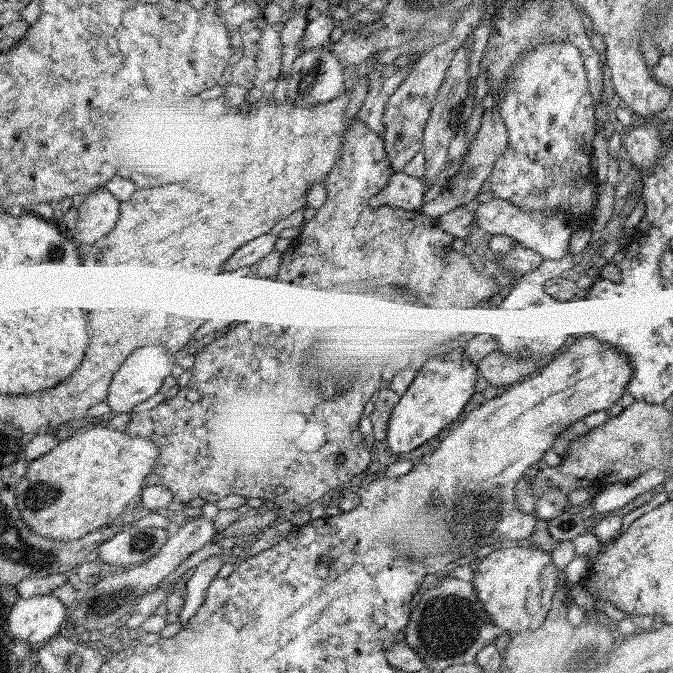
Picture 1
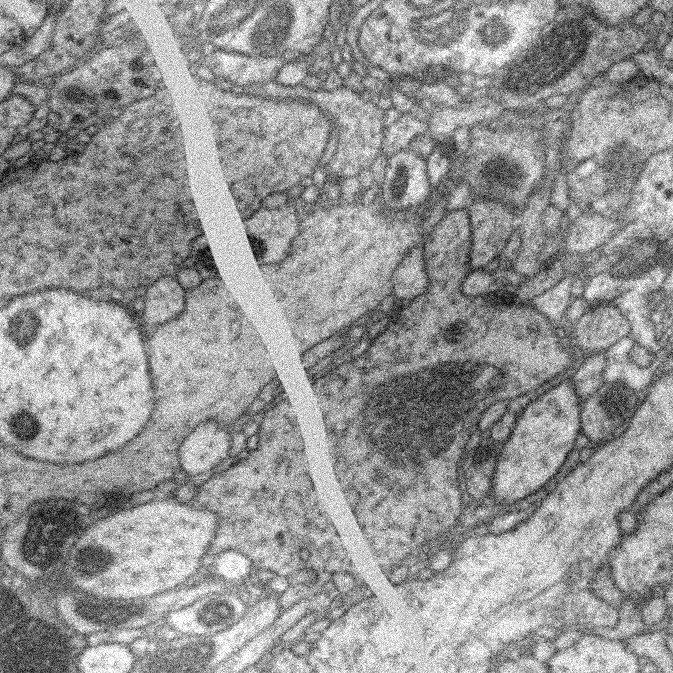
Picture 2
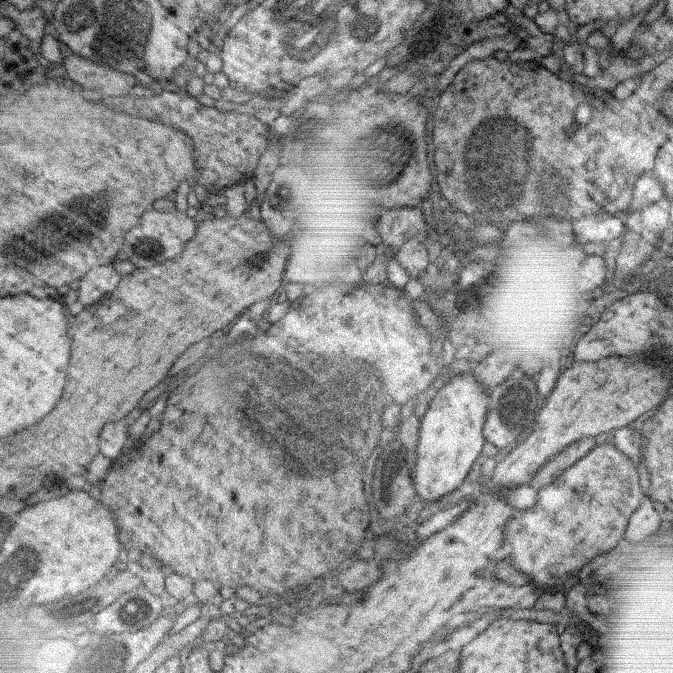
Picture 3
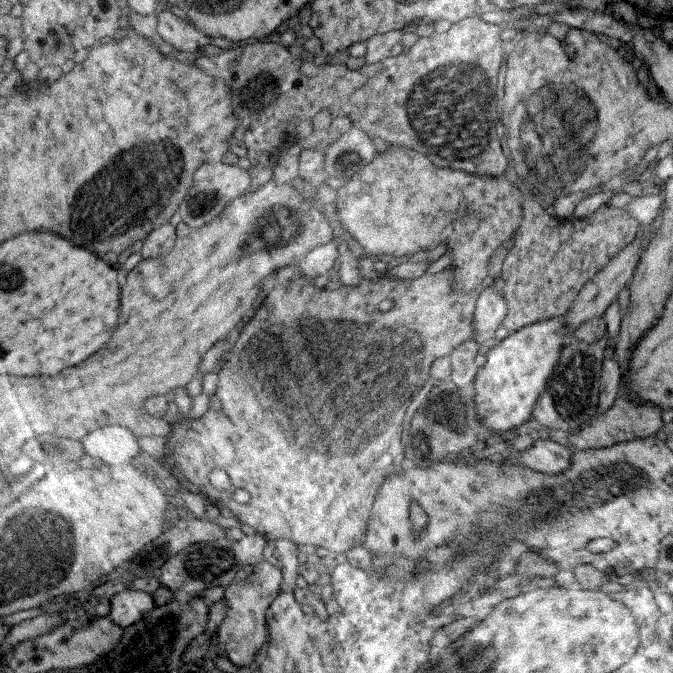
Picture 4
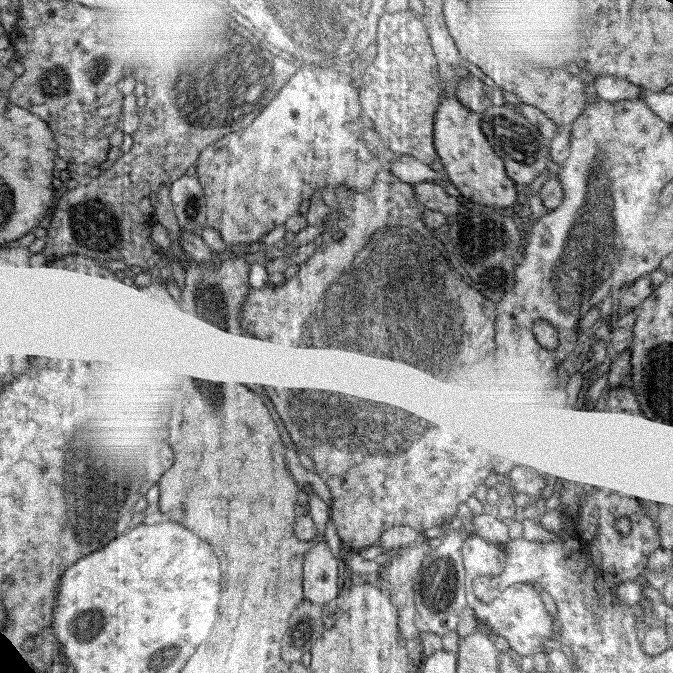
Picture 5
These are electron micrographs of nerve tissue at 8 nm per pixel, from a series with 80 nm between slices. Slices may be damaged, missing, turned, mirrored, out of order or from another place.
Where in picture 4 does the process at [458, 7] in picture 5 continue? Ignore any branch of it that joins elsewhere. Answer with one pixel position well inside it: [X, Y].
[656, 275]

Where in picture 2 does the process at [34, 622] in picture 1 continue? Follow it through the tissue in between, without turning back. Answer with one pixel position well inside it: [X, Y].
[102, 666]

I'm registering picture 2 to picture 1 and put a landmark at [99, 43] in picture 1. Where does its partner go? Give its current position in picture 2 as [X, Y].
[177, 149]

